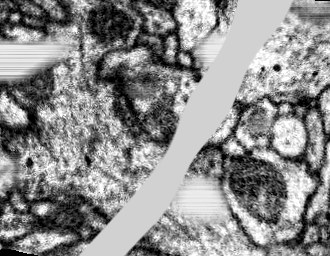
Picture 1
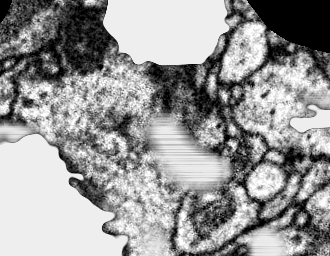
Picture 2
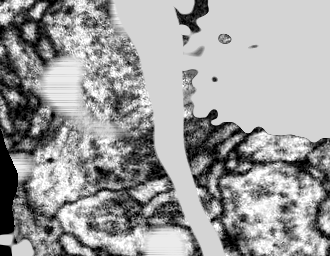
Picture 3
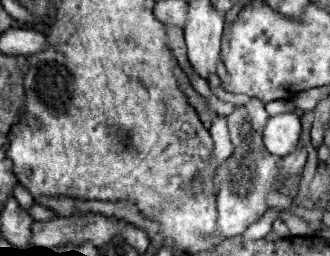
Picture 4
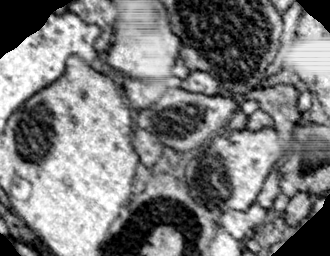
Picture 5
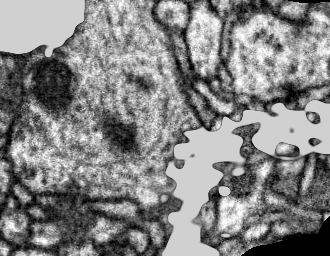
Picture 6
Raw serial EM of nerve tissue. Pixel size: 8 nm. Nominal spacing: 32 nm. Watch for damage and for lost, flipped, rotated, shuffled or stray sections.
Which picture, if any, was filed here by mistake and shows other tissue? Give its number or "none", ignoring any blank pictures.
5

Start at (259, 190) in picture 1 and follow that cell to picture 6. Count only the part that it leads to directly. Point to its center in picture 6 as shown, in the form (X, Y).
(243, 190)

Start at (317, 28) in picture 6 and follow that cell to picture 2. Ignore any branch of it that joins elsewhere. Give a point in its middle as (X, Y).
(291, 104)

